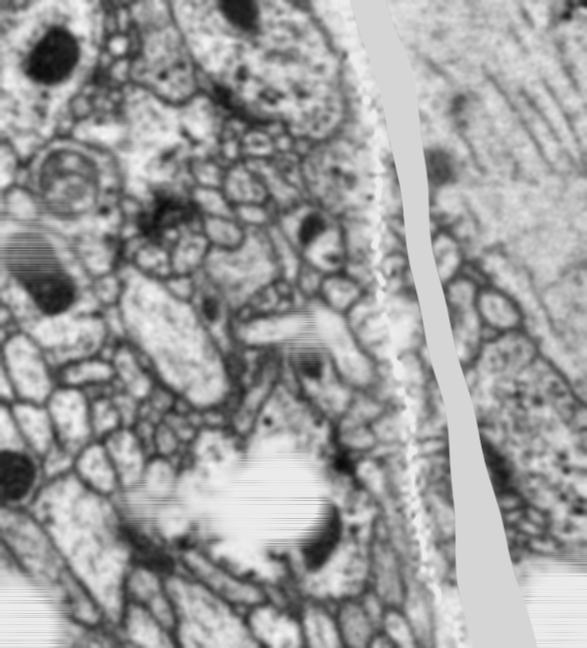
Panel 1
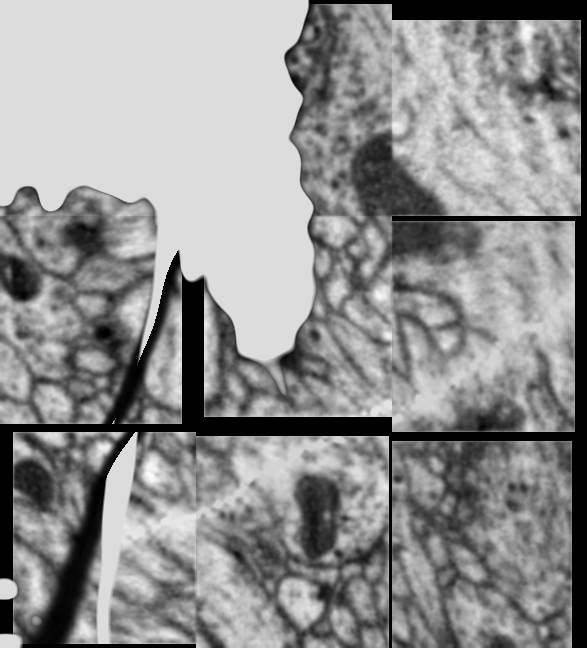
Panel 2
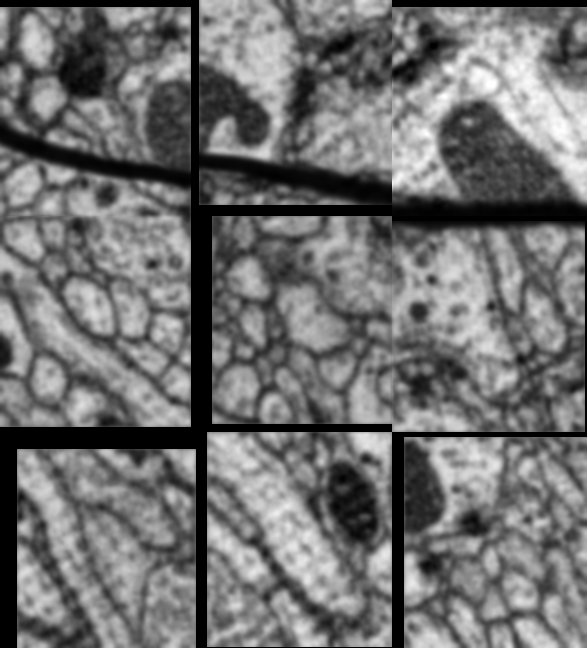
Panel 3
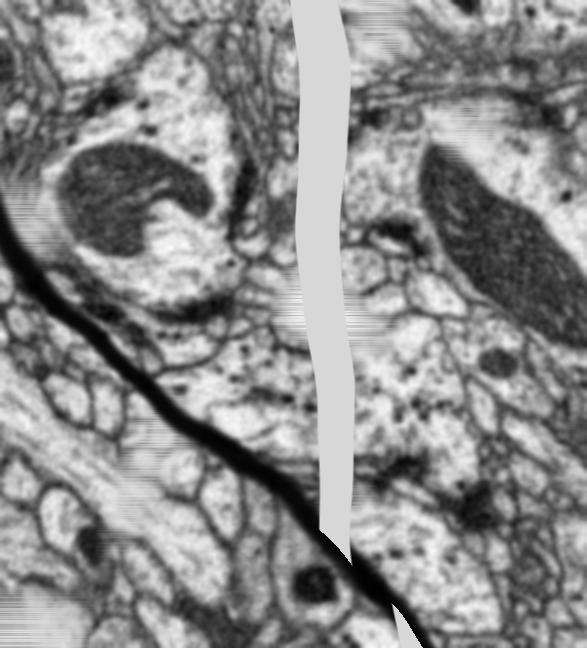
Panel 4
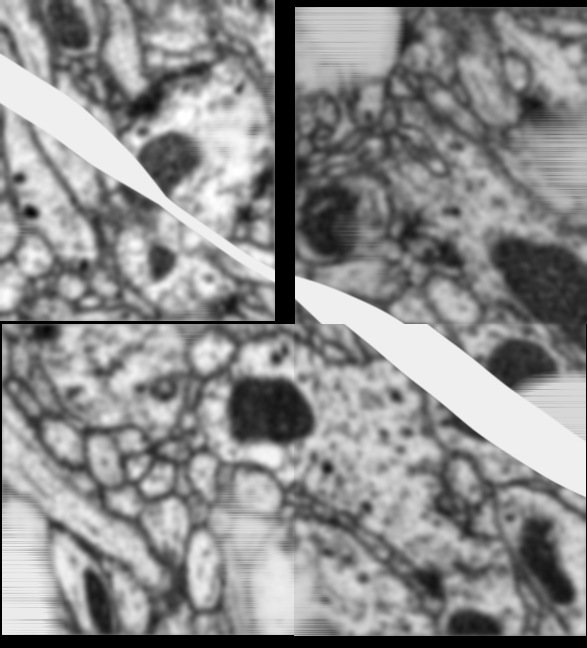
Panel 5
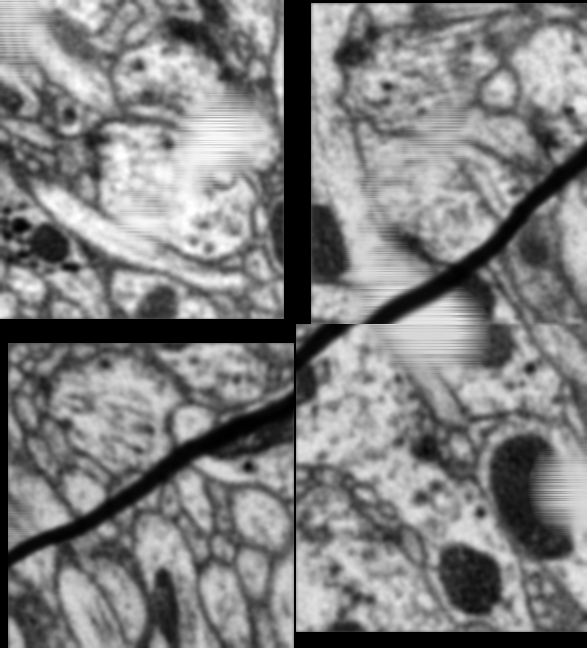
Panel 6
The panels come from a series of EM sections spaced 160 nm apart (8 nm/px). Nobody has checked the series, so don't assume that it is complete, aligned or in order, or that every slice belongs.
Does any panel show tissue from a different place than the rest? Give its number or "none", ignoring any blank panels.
none

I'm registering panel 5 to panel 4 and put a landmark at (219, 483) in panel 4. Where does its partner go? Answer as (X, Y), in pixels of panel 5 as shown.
(197, 530)

